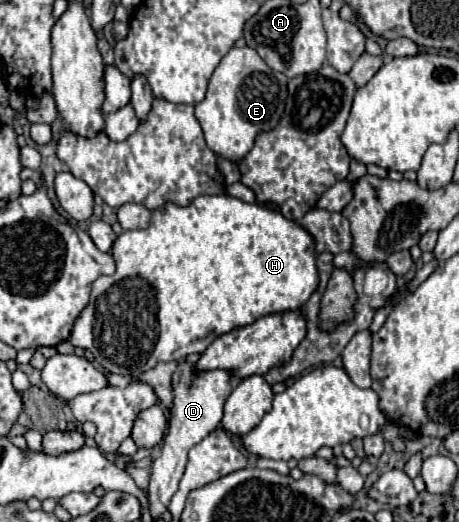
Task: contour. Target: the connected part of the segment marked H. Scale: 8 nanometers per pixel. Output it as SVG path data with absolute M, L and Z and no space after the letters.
M229 194L197 196L185 208L171 202L157 208L149 228L125 230L117 236L111 256L117 270L93 282L89 304L73 324L73 346L89 350L105 372L133 378L159 362L179 362L187 354L201 354L217 336L261 316L299 310L319 280L311 234L281 212L247 204Z

